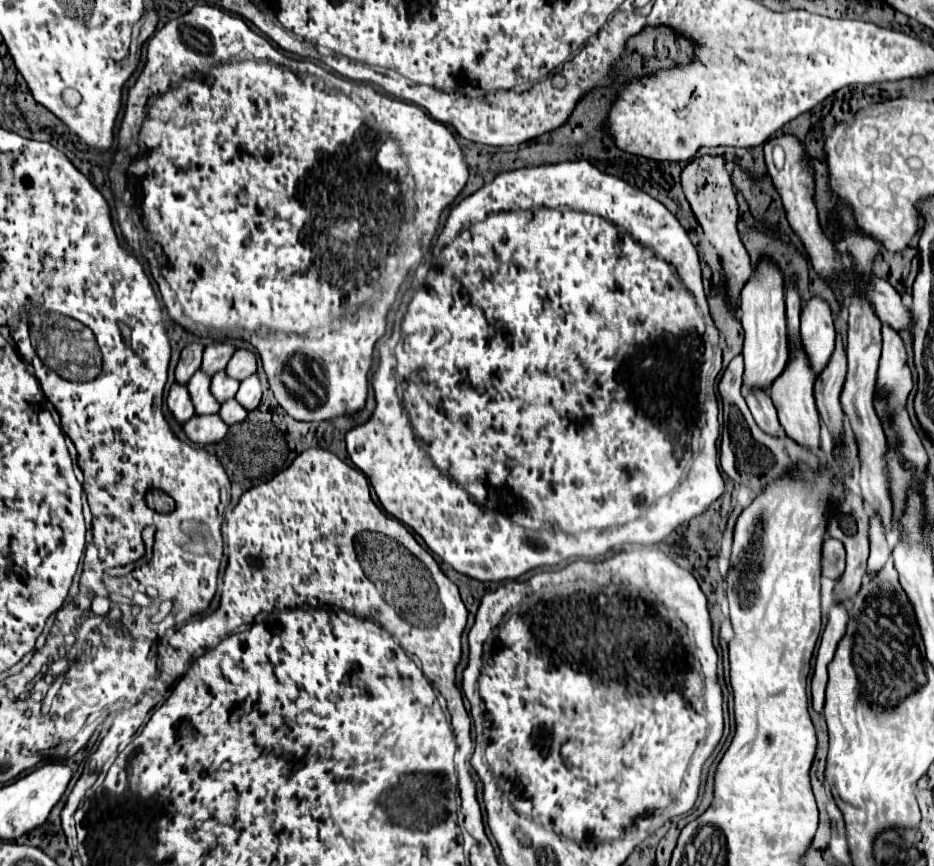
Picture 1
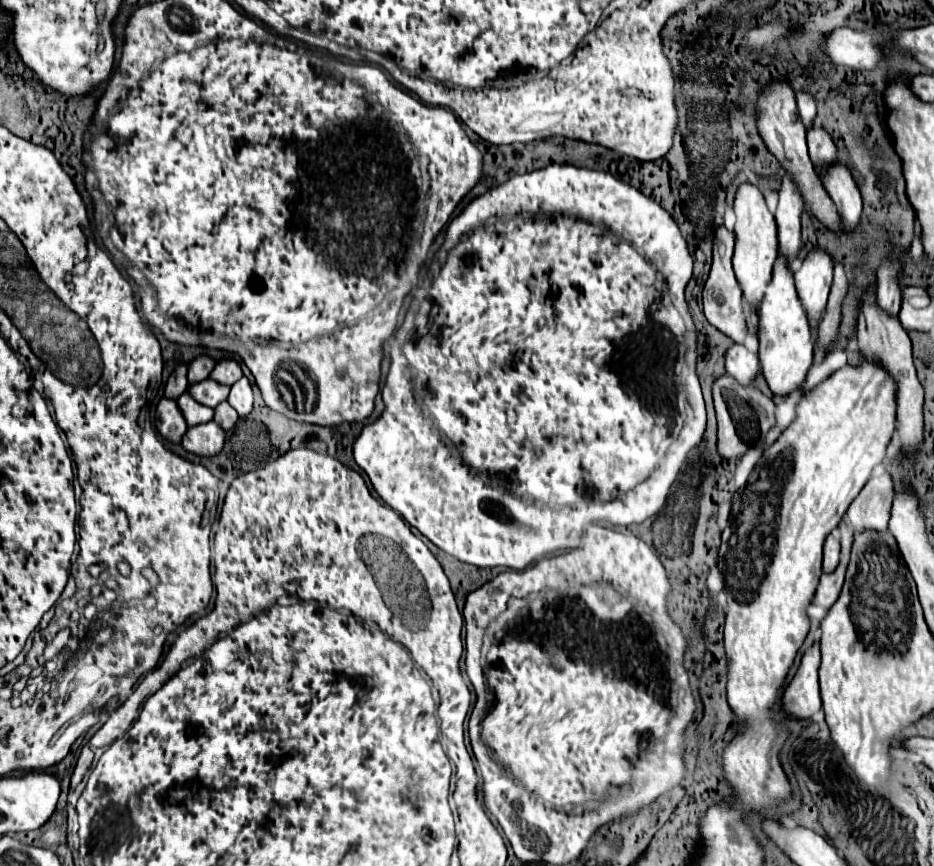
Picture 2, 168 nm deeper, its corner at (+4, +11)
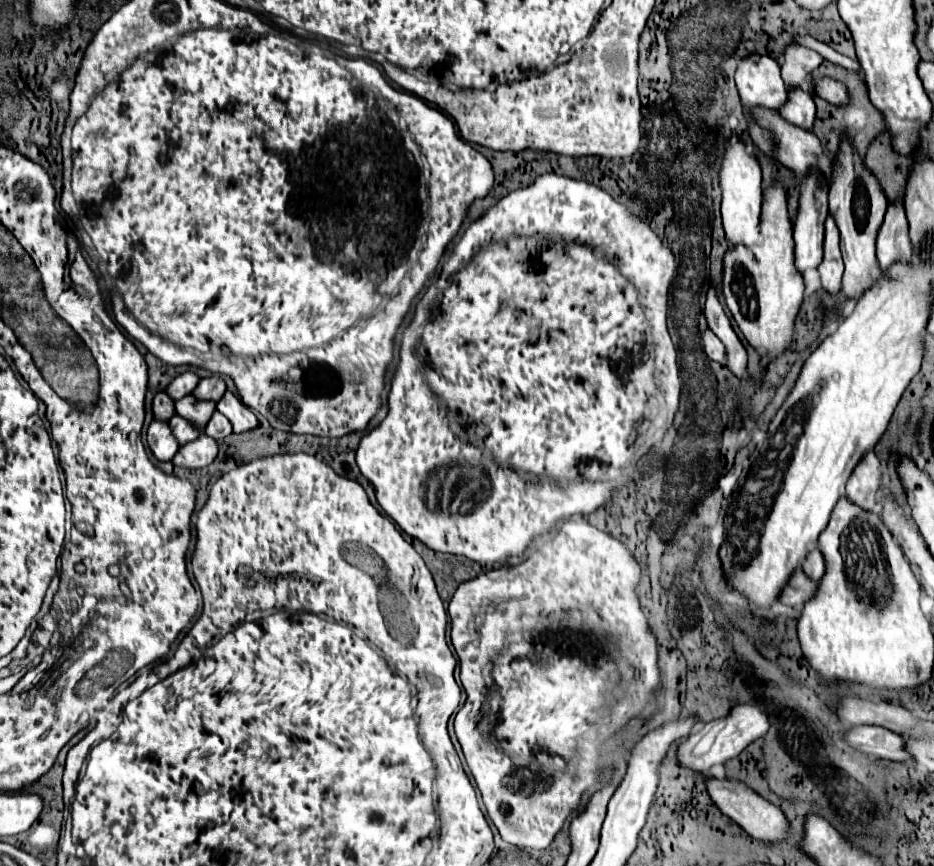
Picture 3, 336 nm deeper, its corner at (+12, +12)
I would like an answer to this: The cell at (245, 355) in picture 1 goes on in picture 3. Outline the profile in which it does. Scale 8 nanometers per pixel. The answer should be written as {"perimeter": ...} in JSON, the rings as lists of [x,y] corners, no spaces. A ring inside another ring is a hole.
{"perimeter":[[[219,376],[201,378],[199,384],[197,384],[197,388],[193,390],[193,396],[197,400],[211,400],[211,402],[221,400],[223,394],[225,394],[225,382]]]}

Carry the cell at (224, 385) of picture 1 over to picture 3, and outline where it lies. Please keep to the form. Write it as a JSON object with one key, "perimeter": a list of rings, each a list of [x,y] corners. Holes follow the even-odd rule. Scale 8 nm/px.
{"perimeter":[[[189,394],[189,396],[183,396],[181,400],[175,402],[175,410],[179,416],[185,416],[185,420],[189,420],[191,424],[197,424],[197,428],[201,428],[201,432],[203,432],[211,414],[215,412],[215,402],[195,400]]]}

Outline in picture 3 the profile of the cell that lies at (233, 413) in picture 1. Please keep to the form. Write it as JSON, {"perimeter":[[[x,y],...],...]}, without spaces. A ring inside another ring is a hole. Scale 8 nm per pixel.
{"perimeter":[[[213,412],[209,424],[205,426],[205,434],[213,436],[215,440],[225,438],[225,436],[231,434],[231,424],[229,424],[229,420],[221,412]]]}

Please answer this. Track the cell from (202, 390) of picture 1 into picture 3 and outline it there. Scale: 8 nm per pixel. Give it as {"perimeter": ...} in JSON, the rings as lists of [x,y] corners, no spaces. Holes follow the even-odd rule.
{"perimeter":[[[173,416],[171,420],[169,420],[169,428],[171,428],[171,432],[173,432],[173,436],[175,436],[175,440],[179,442],[179,444],[187,444],[187,442],[193,442],[201,432],[197,430],[197,428],[193,428],[185,418],[181,418],[181,416]]]}

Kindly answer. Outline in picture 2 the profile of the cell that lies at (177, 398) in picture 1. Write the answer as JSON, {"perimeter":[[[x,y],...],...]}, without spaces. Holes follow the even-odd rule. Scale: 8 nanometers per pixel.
{"perimeter":[[[163,397],[157,405],[157,431],[171,443],[179,443],[187,423],[185,417],[181,417],[181,409],[177,409],[177,401],[175,399],[167,399]]]}

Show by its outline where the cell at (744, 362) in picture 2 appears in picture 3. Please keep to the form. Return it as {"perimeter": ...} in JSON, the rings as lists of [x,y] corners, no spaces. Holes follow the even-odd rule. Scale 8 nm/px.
{"perimeter":[[[707,328],[703,334],[701,334],[701,342],[703,342],[703,350],[705,354],[715,360],[715,362],[725,362],[725,346],[721,344],[721,340]]]}

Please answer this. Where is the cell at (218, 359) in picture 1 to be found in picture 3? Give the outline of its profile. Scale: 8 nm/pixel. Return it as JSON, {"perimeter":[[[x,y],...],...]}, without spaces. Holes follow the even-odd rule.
{"perimeter":[[[183,372],[183,374],[179,374],[179,376],[167,386],[167,392],[169,392],[169,396],[171,396],[173,400],[179,400],[181,396],[191,394],[193,388],[197,386],[197,382],[199,382],[197,374],[193,374],[193,372]]]}

